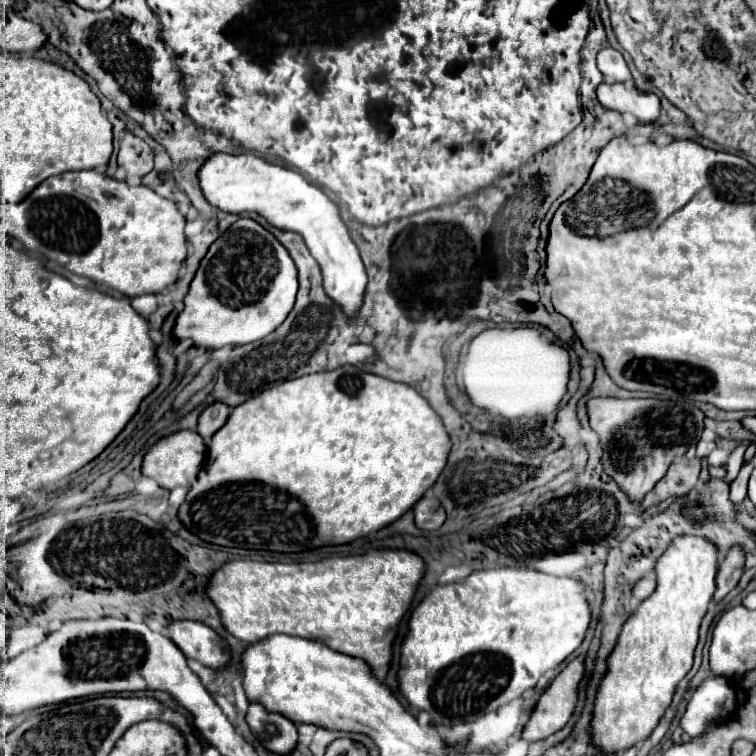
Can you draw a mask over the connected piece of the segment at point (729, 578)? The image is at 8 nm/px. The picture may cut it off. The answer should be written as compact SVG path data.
M731 546L731 550L725 554L725 558L719 562L719 572L717 572L717 590L713 600L719 602L723 600L739 582L745 566L745 552L741 546Z

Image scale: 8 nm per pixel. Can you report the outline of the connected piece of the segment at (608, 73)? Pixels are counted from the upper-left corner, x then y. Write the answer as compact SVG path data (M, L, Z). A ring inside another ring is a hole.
M603 48L597 54L597 66L599 66L605 82L609 82L609 84L619 82L619 84L625 84L625 86L631 86L633 84L631 72L629 72L627 62L621 56L621 52L617 52L613 48Z

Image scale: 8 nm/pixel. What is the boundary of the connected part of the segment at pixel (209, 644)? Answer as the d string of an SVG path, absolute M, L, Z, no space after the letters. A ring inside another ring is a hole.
M175 620L167 624L169 638L177 644L177 648L203 666L219 668L229 660L225 654L225 644L221 638L205 624L193 620Z

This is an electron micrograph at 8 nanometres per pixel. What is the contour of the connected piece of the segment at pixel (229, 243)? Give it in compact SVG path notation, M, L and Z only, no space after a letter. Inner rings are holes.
M239 218L235 224L231 224L231 234L227 228L227 232L211 244L209 252L201 260L201 266L185 296L185 310L177 316L173 334L177 340L193 338L195 346L205 346L211 350L217 350L227 344L241 346L257 342L271 334L287 318L295 304L297 286L297 268L287 248L253 218Z

